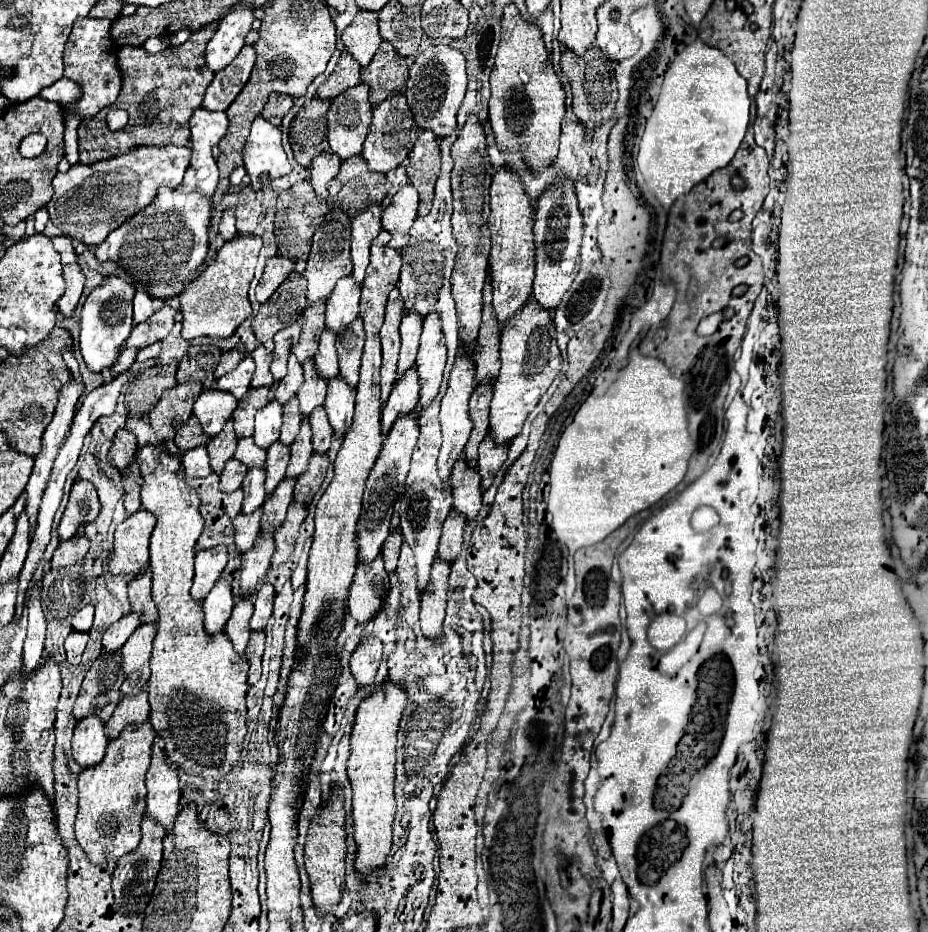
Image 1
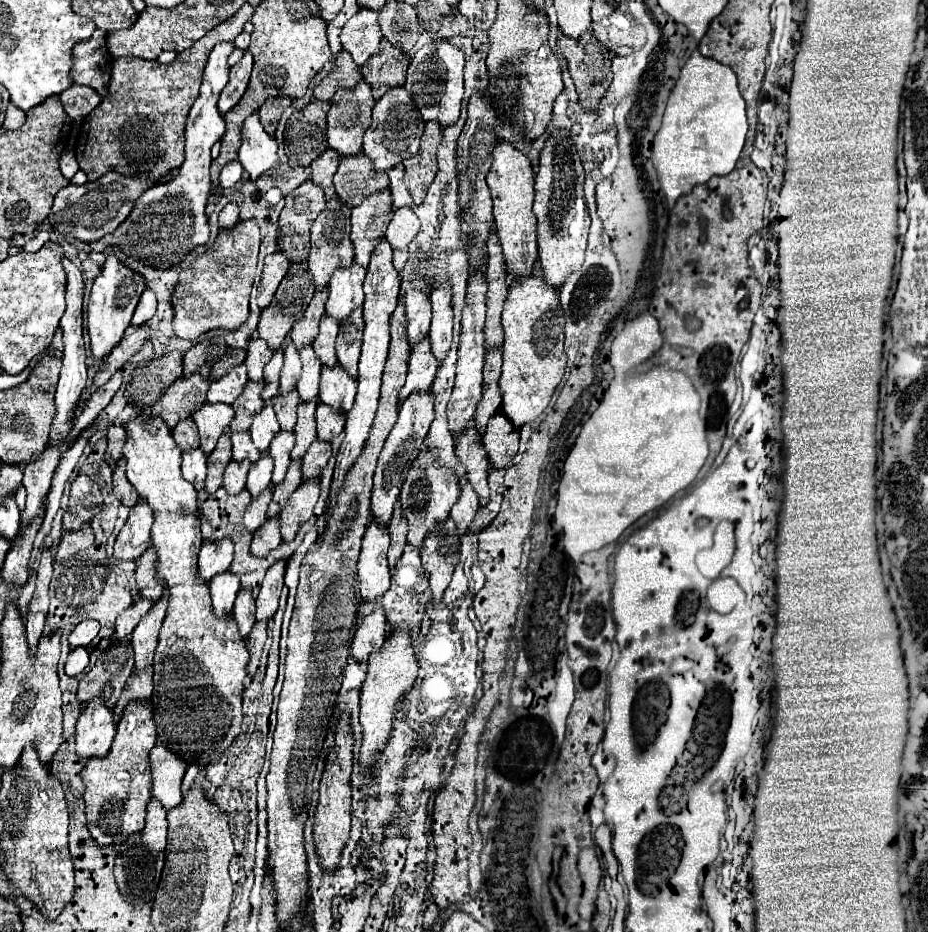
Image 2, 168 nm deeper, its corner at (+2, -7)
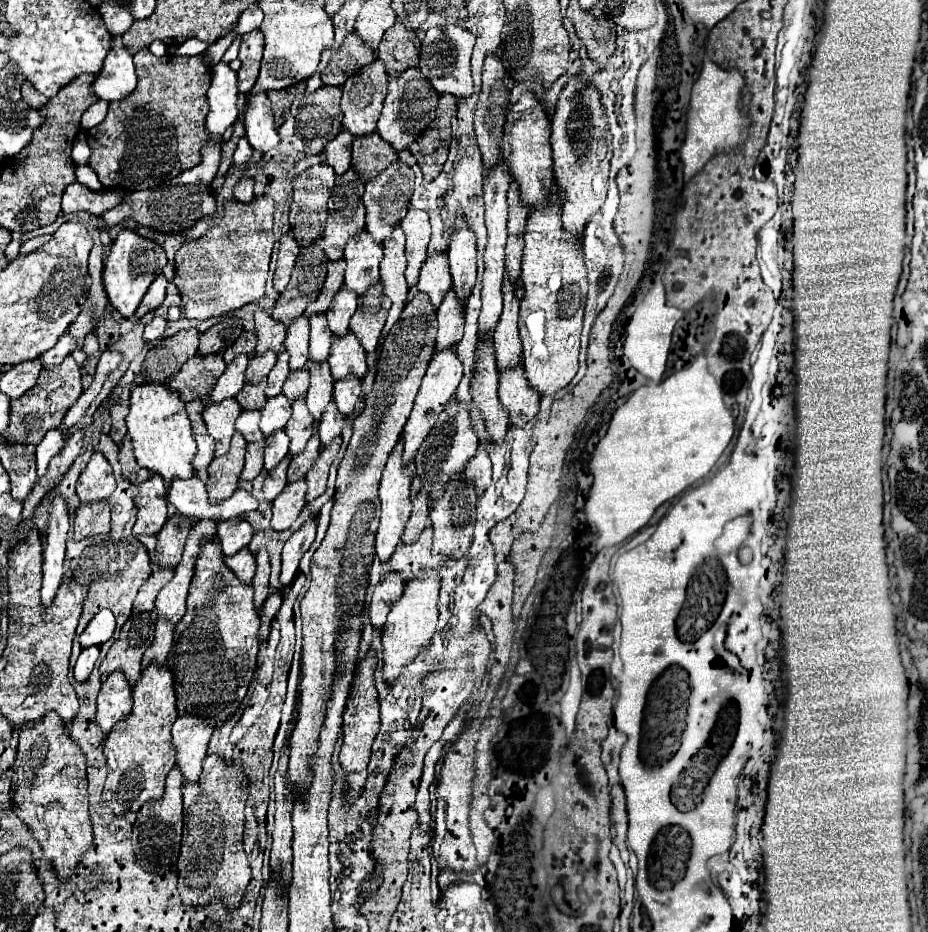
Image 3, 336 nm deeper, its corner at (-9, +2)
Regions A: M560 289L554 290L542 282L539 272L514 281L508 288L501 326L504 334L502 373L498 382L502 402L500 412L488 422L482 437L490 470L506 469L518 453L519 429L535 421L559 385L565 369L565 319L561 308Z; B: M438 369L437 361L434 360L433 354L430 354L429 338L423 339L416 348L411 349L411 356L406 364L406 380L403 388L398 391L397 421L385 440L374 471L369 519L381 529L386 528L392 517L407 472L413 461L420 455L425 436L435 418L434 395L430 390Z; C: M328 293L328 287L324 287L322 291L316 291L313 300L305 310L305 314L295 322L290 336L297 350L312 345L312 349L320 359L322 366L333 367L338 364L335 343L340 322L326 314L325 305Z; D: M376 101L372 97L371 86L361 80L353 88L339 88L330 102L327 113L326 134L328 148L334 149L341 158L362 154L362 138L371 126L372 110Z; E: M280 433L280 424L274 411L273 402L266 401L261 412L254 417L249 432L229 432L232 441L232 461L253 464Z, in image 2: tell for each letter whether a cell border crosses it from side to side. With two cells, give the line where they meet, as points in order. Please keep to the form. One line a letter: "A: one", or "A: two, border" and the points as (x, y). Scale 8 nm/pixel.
A: two, border (499, 413), (509, 422), (518, 430)
B: two, border (429, 392), (412, 393), (399, 405)
C: two, border (325, 313), (320, 318), (317, 333), (312, 344)
D: one
E: two, border (249, 431), (253, 445), (262, 453)

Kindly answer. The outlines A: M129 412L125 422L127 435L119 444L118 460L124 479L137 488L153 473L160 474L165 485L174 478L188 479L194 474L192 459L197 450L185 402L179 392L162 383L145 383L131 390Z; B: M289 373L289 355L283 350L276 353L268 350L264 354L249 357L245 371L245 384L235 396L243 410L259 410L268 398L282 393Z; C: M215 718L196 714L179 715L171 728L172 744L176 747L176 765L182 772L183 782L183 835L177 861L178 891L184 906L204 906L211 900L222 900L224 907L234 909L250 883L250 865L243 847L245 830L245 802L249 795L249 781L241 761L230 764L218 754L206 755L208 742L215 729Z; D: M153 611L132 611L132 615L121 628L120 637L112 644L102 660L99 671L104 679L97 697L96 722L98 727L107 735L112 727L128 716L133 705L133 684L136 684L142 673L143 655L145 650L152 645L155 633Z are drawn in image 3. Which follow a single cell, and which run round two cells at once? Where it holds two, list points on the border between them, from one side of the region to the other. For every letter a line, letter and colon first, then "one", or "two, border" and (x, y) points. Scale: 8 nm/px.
A: two, border (128, 434), (135, 459), (140, 465), (147, 467), (153, 472)
B: two, border (277, 353), (275, 364), (266, 376), (264, 393), (267, 398)
C: two, border (207, 755), (203, 758), (199, 778), (194, 782), (185, 781)
D: two, border (104, 677), (119, 668), (132, 685)

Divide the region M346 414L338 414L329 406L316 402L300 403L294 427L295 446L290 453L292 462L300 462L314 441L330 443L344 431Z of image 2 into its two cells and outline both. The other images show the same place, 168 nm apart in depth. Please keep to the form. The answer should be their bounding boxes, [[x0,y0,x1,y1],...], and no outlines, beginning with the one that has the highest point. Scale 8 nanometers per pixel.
[[290,401,317,462],[314,401,346,443]]

